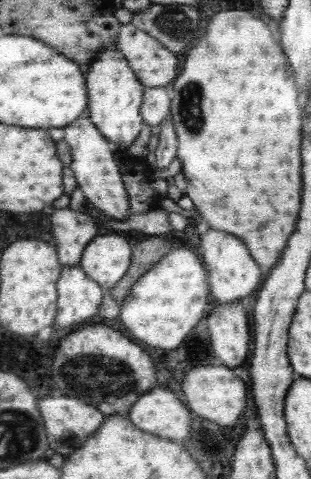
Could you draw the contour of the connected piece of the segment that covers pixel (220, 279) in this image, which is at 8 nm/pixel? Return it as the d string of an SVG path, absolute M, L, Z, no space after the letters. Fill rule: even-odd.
M208 230L205 234L200 235L199 244L199 255L208 271L210 296L217 304L232 304L259 290L266 271L256 264L256 261L248 254L246 246L238 238L226 232Z

